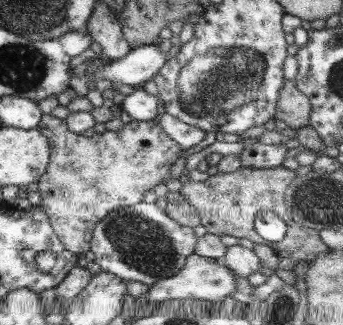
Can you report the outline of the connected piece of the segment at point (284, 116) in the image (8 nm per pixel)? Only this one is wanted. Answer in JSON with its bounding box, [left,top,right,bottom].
[276,80,311,130]

